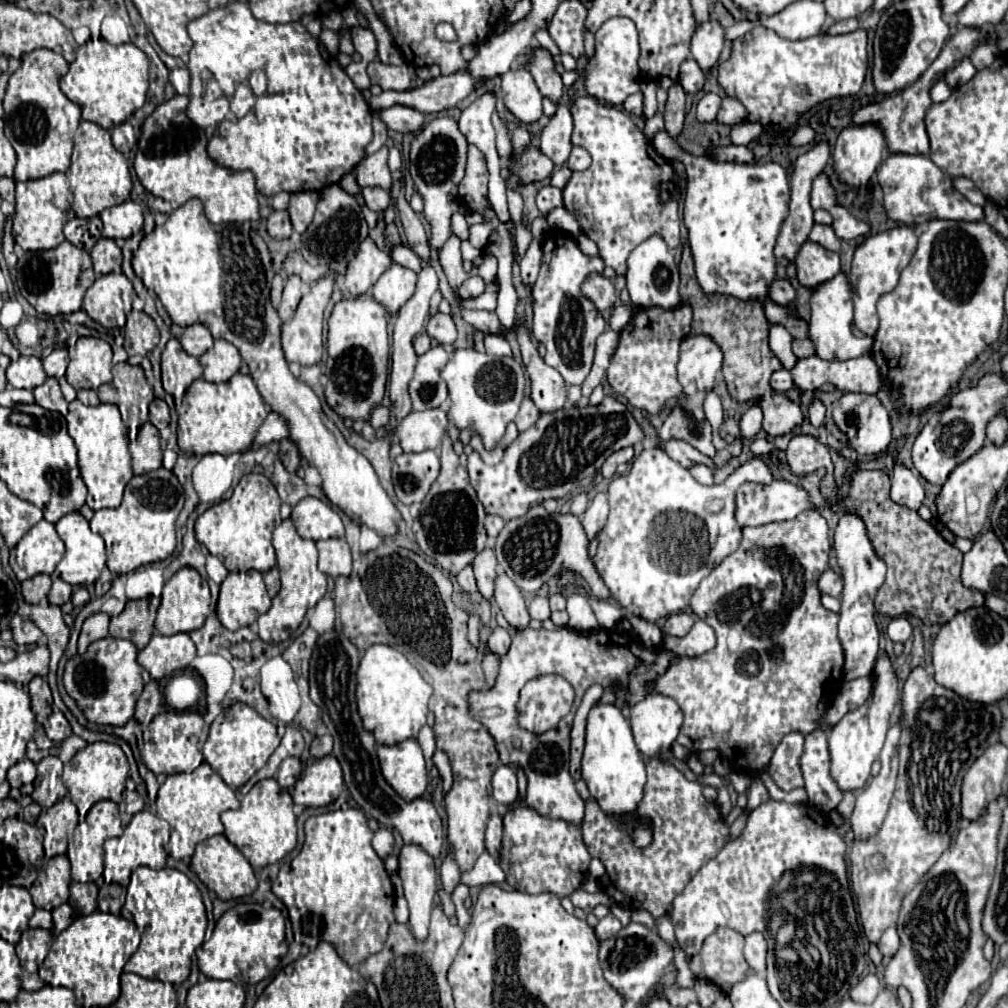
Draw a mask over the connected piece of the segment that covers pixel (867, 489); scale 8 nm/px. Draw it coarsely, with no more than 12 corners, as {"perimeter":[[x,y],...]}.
{"perimeter":[[855,469],[831,509],[861,517],[887,579],[881,615],[945,625],[985,603],[963,553]]}

